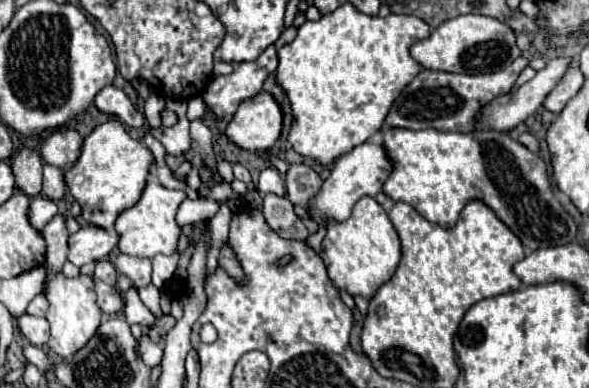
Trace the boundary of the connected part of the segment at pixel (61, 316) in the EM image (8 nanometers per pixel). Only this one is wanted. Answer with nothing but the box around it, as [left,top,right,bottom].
[44,273,102,357]

